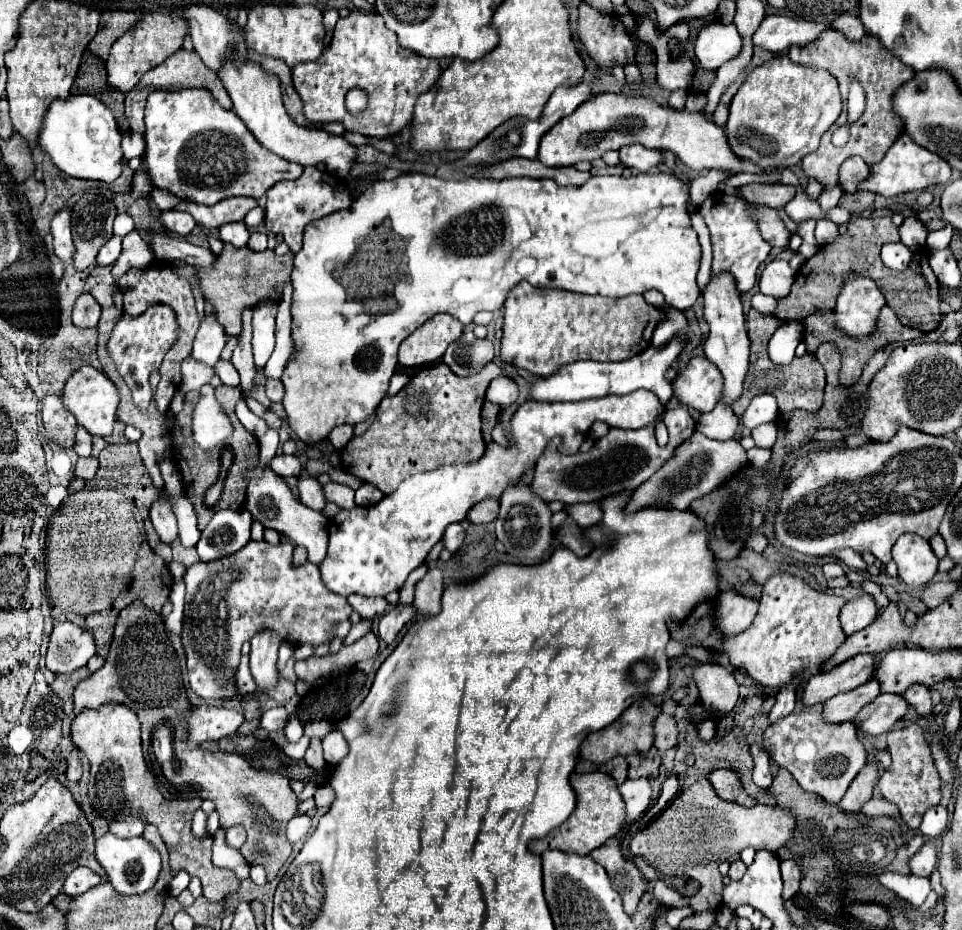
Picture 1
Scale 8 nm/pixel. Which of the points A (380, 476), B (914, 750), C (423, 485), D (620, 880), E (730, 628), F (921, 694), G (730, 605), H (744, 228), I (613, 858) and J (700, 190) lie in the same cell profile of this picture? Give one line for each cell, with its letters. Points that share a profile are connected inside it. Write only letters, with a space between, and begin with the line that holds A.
A
B
C
D I
E G
F
H
J

